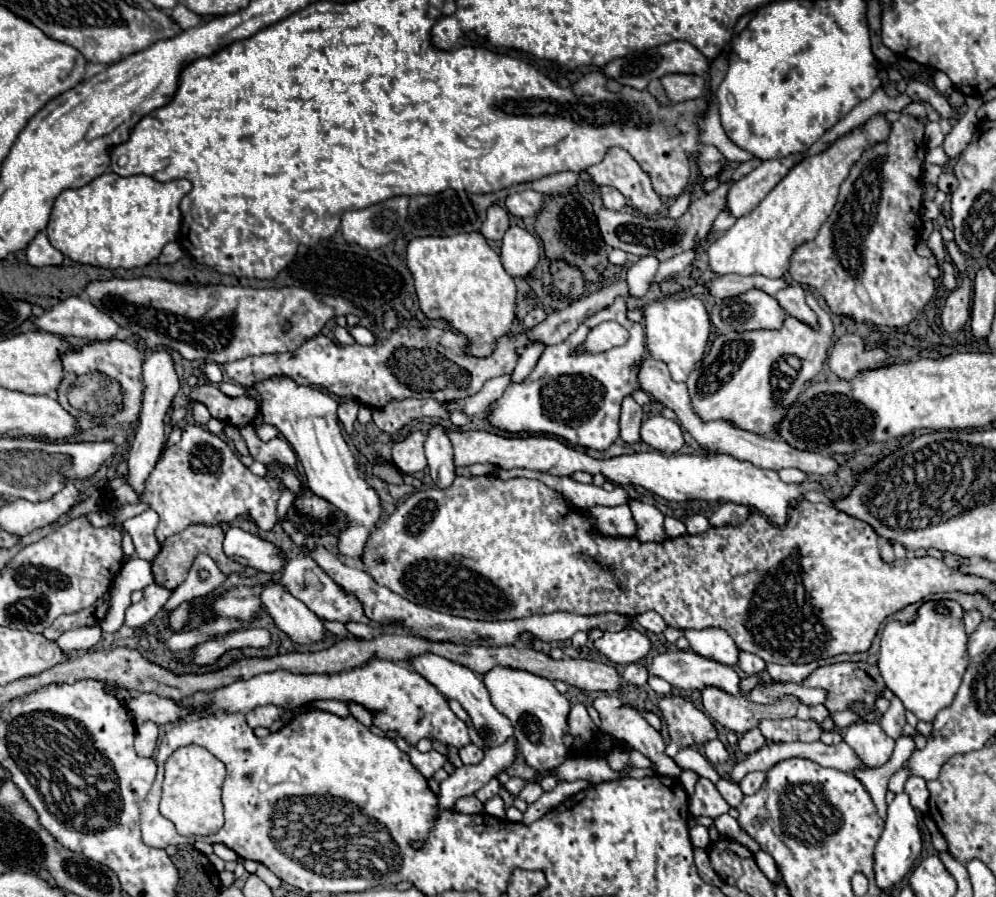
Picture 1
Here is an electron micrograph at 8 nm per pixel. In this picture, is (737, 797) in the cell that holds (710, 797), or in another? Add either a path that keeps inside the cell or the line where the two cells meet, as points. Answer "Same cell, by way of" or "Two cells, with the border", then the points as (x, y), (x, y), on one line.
Two cells, with the border (716, 785), (718, 787), (718, 790), (721, 792), (723, 799), (727, 801), (730, 807)

